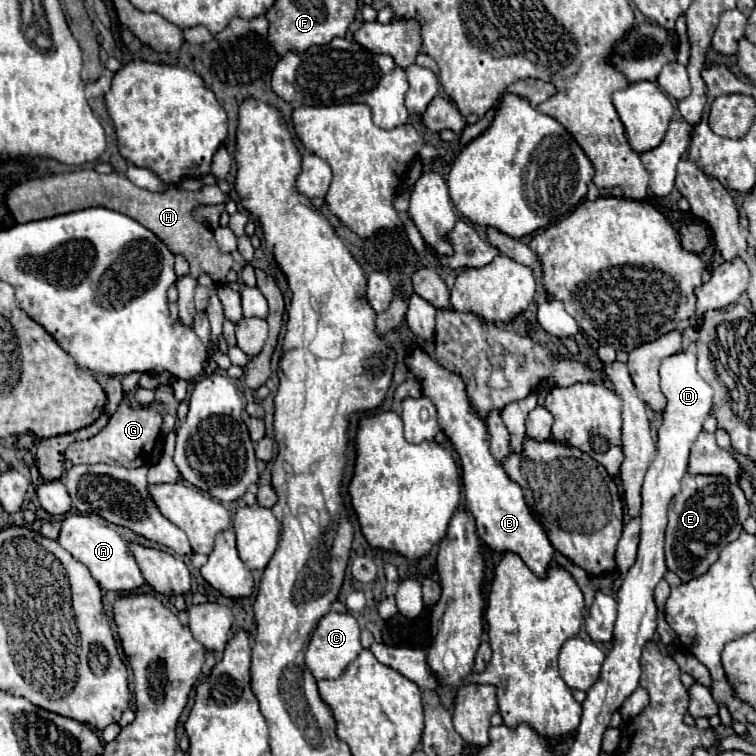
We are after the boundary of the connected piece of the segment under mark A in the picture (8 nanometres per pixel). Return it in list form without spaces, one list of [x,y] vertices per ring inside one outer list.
[[[66,513],[66,517],[60,521],[60,533],[58,533],[58,543],[80,563],[88,567],[92,577],[98,581],[102,589],[108,591],[118,591],[118,593],[128,593],[136,591],[142,583],[144,577],[136,565],[134,555],[130,553],[126,541],[112,529],[108,523],[96,515],[80,515],[80,513]]]

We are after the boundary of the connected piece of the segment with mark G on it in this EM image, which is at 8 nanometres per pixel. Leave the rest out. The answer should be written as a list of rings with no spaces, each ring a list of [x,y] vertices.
[[[120,403],[116,413],[110,417],[108,425],[96,433],[90,439],[76,441],[68,445],[66,449],[66,459],[70,459],[74,465],[80,463],[108,463],[108,465],[122,465],[122,467],[142,467],[146,465],[144,459],[146,455],[152,453],[156,439],[160,435],[162,427],[162,415],[156,407],[140,407],[132,409],[128,403]]]

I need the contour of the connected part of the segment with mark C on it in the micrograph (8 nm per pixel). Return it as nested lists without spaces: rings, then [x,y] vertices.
[[[330,611],[320,619],[318,627],[314,629],[314,635],[310,637],[310,645],[306,649],[306,667],[310,669],[316,681],[338,679],[346,671],[346,667],[360,655],[360,651],[360,627],[356,619],[350,613]]]

